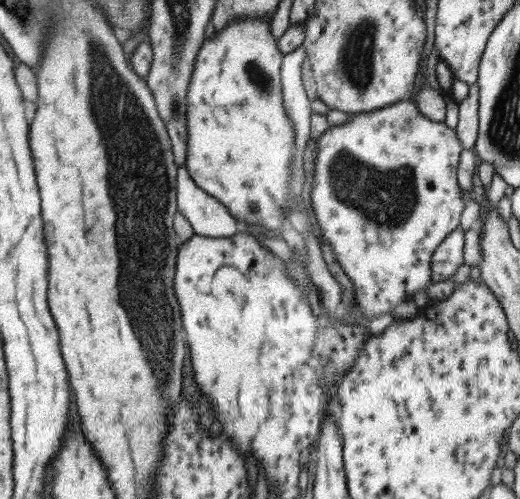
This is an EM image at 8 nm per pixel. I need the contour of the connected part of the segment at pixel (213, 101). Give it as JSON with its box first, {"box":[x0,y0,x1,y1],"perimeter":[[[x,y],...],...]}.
{"box":[185,20,296,237],"perimeter":[[[241,20],[225,24],[212,38],[204,39],[195,55],[187,88],[185,169],[193,183],[215,198],[243,227],[245,222],[268,230],[275,237],[280,222],[296,206],[289,194],[289,174],[294,131],[282,109],[280,52],[267,20]]]}

